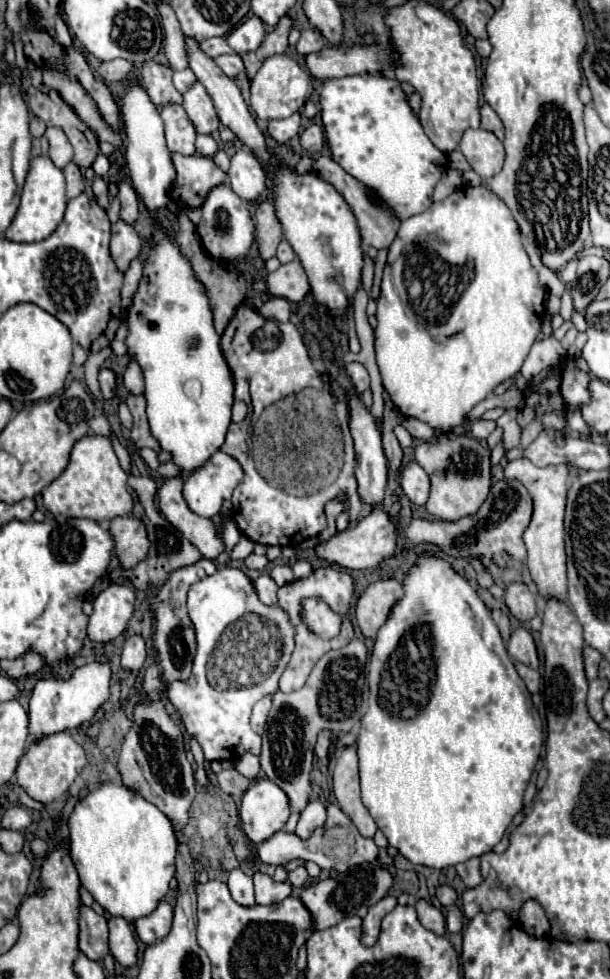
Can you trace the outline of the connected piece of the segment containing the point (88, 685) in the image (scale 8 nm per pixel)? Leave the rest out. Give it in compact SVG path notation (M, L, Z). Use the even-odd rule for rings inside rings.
M92 661L82 667L76 667L68 679L54 679L54 677L40 679L34 685L30 707L28 707L30 741L38 743L52 733L68 731L90 721L100 709L100 705L110 697L110 677L112 677L112 671L108 663Z

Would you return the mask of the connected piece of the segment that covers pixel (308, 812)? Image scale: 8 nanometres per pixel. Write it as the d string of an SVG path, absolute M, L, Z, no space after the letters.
M308 801L306 809L300 813L300 821L296 827L296 835L308 839L316 827L322 827L326 821L326 807L320 801Z

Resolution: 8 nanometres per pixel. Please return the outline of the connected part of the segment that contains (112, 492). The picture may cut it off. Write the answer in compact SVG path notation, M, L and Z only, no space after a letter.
M88 435L74 445L68 467L42 491L42 501L52 515L66 515L78 519L84 517L100 523L104 519L114 519L132 513L134 499L128 493L126 479L128 475L122 471L112 443L106 437Z

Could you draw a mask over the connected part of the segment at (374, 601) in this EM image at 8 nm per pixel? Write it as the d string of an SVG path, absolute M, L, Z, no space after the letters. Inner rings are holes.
M380 579L362 593L356 603L356 621L364 637L376 639L376 633L386 623L392 605L402 595L402 585L394 579Z

